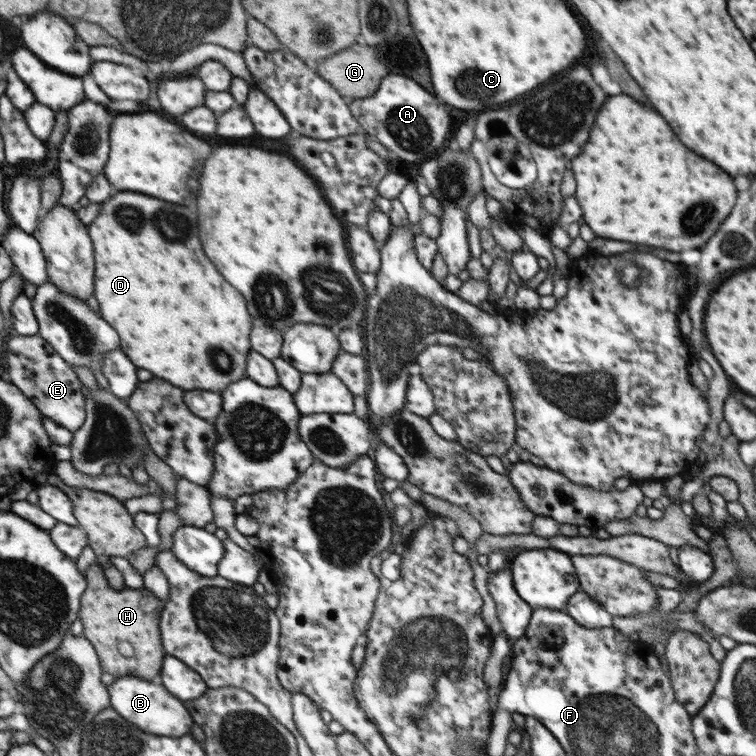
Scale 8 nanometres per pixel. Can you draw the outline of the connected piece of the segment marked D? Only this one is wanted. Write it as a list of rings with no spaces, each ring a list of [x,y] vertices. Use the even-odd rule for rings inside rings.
[[[118,192],[102,204],[100,212],[86,228],[96,254],[94,296],[100,304],[100,314],[120,334],[120,348],[138,368],[182,390],[218,392],[230,382],[245,377],[252,316],[246,310],[242,294],[236,292],[204,256],[198,240],[196,212],[138,192]]]

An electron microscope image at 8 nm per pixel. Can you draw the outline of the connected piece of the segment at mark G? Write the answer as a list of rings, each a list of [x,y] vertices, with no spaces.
[[[350,46],[317,63],[318,74],[347,100],[374,95],[388,74],[372,46]]]

